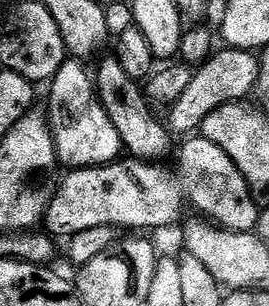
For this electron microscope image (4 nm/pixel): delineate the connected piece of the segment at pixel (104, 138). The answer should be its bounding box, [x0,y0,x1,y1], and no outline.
[45,59,123,169]

